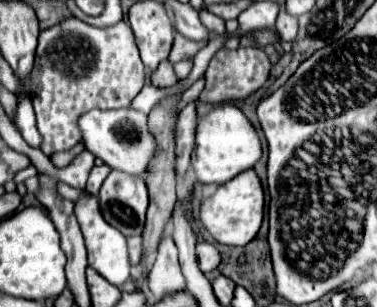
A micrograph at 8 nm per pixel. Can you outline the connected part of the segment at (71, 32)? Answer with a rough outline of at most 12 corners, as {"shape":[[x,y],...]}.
{"shape":[[127,22],[41,32],[41,150],[81,142],[81,104],[127,108],[145,66]]}

